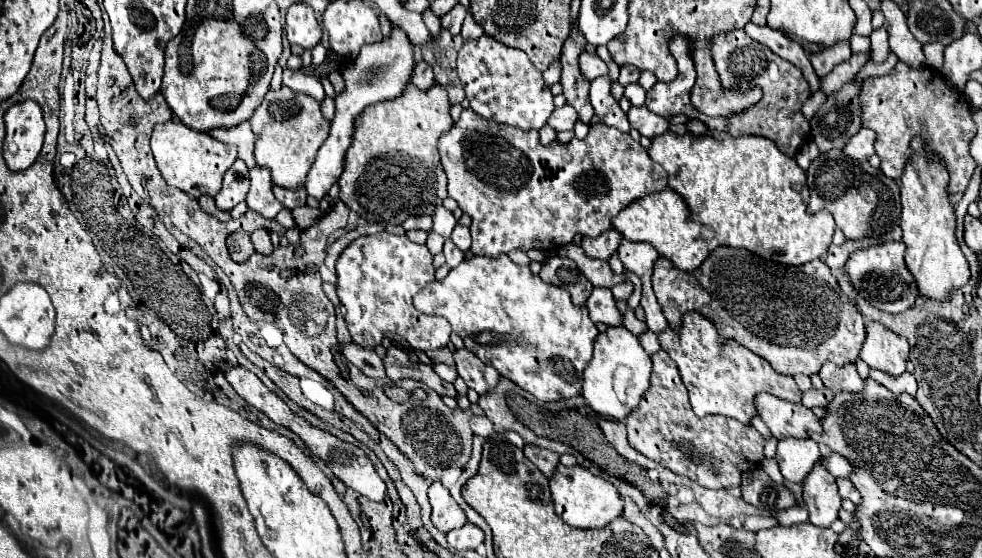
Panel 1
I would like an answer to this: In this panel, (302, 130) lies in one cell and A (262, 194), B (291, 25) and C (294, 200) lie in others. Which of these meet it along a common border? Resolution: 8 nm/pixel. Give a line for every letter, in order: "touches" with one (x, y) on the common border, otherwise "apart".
A: touches (269, 170)
B: apart
C: touches (288, 187)

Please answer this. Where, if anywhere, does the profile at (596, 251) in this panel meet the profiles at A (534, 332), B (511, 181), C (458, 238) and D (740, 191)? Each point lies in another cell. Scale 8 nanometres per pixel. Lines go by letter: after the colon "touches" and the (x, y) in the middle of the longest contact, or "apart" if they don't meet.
A: apart
B: touches (597, 235)
C: apart
D: touches (617, 231)

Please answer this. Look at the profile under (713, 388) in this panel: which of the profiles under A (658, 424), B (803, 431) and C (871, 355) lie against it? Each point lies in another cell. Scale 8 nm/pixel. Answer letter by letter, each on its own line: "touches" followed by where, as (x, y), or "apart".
A: touches (689, 399)
B: touches (773, 396)
C: apart

